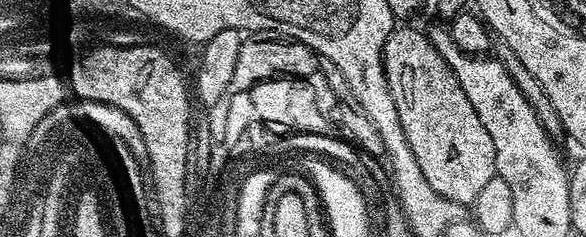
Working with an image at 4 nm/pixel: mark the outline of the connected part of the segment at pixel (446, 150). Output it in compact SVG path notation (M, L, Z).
M401 28L394 29L385 45L385 75L395 100L395 112L399 112L399 124L403 124L407 144L411 144L411 152L415 152L415 160L419 160L423 180L427 180L427 184L431 184L431 188L447 200L471 204L479 192L483 192L487 180L497 177L495 144L491 144L491 135L487 128L483 128L479 112L471 108L467 92L459 88L459 80L455 80L450 67L447 70L417 70L417 46L433 46L428 33Z

